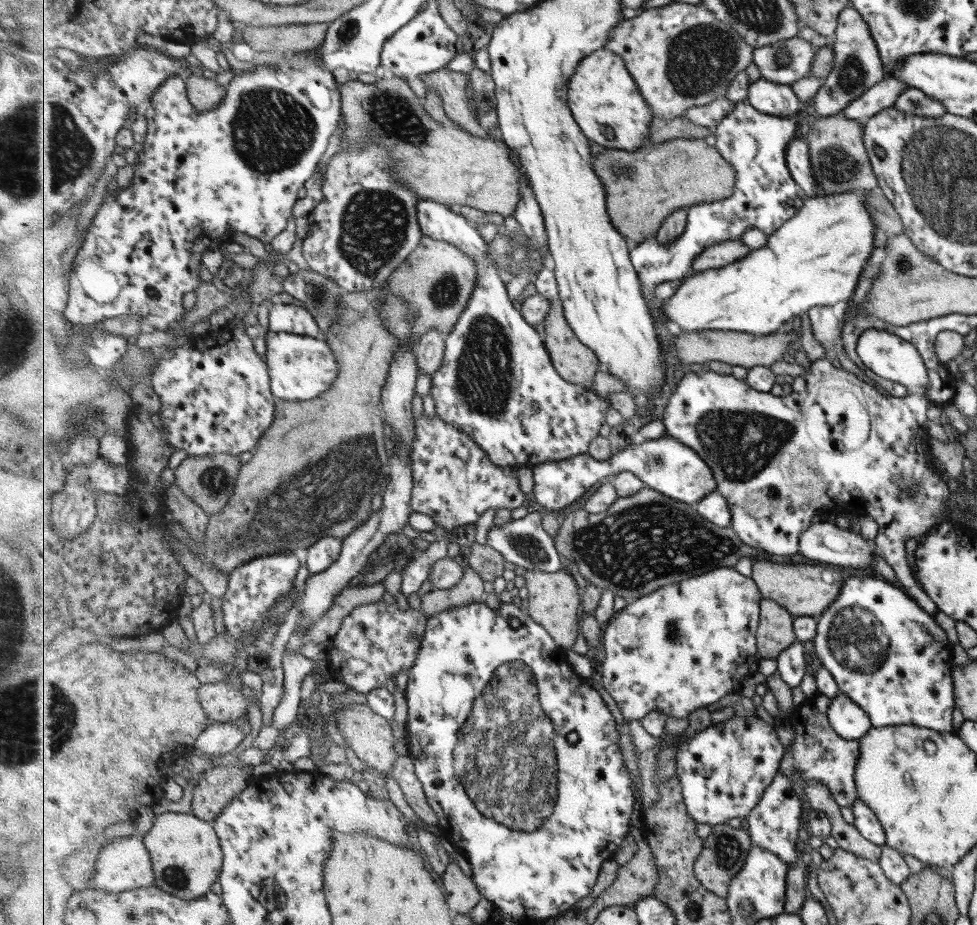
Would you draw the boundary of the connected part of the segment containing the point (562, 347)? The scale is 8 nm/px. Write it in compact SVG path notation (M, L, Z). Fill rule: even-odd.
M559 298L552 300L549 316L544 322L544 335L544 342L548 346L549 354L552 355L552 362L557 373L573 384L592 386L596 380L596 374L599 372L600 361L597 353L591 347L585 345L575 334L565 316L564 303Z

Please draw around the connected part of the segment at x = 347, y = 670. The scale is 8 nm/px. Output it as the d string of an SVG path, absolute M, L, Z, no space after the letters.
M385 598L361 605L345 618L342 628L334 637L333 646L326 650L329 670L330 667L336 669L349 688L365 694L387 686L399 672L408 674L416 665L429 620L423 609L408 607L401 610L396 601L389 603Z

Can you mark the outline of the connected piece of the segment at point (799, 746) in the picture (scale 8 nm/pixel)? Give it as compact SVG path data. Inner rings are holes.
M815 694L806 697L804 702L794 712L795 730L797 738L794 738L794 747L785 753L785 758L780 767L780 774L793 778L798 773L803 781L803 786L809 782L817 782L825 786L831 794L835 804L840 807L851 808L856 798L856 761L860 756L860 744L855 740L843 739L832 730L828 724L827 711L831 705L828 695ZM801 728L803 728L803 740L801 740Z

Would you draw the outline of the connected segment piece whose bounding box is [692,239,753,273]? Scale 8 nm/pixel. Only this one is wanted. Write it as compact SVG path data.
M741 239L725 241L711 245L699 258L696 258L693 273L701 273L710 269L719 269L746 258L752 252L751 246L745 245Z

